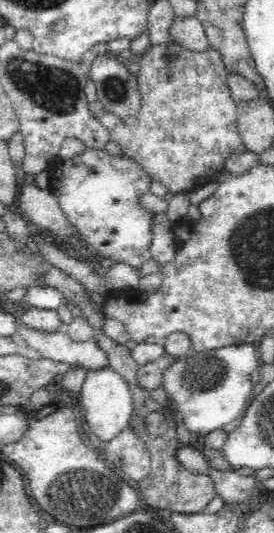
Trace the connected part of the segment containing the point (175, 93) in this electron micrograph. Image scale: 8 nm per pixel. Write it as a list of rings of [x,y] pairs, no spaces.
[[[177,41],[152,44],[139,57],[139,108],[135,115],[126,116],[109,130],[110,140],[118,142],[123,153],[134,158],[142,169],[162,182],[172,194],[184,194],[215,181],[232,155],[246,152],[237,127],[237,101],[231,96],[226,82],[227,72],[221,54],[212,47],[188,49]]]

